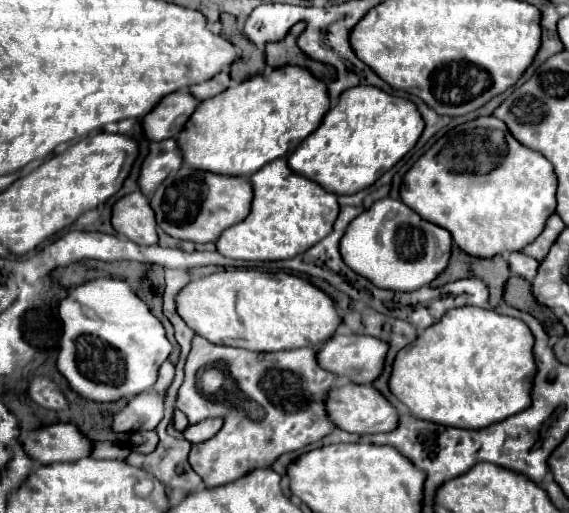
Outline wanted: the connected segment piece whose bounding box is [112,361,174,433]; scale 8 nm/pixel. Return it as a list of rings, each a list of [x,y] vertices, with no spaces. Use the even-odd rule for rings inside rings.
[[[164,361],[164,365],[158,369],[158,381],[152,389],[132,397],[128,405],[114,417],[112,431],[124,433],[132,429],[154,429],[162,417],[164,417],[164,391],[170,385],[174,377],[174,365],[170,361]]]

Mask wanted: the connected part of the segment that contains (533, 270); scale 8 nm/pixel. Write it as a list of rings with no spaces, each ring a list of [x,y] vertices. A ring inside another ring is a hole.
[[[510,253],[508,255],[508,265],[510,265],[510,271],[514,275],[520,275],[520,277],[532,281],[536,277],[536,273],[538,273],[540,263],[536,259],[524,255],[524,253]]]

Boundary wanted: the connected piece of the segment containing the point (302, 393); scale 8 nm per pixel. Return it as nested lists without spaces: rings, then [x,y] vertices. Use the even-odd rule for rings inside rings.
[[[194,337],[192,351],[184,365],[184,383],[178,389],[176,405],[188,417],[190,425],[208,417],[222,417],[226,421],[218,435],[214,435],[210,441],[192,445],[188,457],[192,469],[202,477],[206,487],[220,487],[240,479],[252,469],[270,467],[276,457],[286,451],[296,451],[304,445],[320,441],[334,429],[334,423],[324,411],[324,397],[330,387],[334,387],[334,375],[316,363],[314,347],[284,353],[252,353],[246,349],[214,345],[204,337]],[[210,363],[226,365],[240,391],[264,407],[264,421],[254,423],[246,417],[226,417],[224,405],[212,403],[196,391],[196,371]]]

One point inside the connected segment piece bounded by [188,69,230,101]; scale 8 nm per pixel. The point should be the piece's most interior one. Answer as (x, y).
(217, 84)

